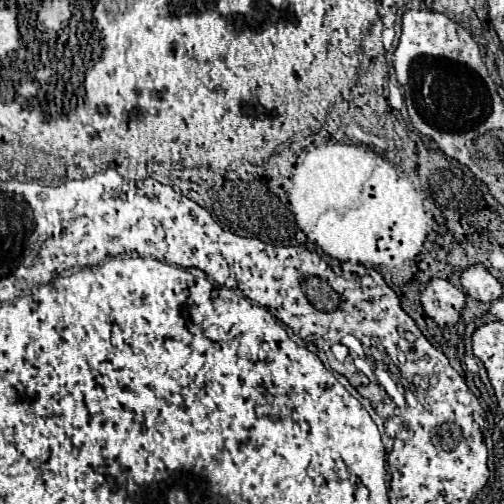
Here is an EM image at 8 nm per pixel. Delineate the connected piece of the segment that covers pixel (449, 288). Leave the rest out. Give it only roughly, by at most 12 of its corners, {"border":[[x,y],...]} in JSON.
{"border":[[434,277],[420,293],[440,327],[460,319],[466,295]]}

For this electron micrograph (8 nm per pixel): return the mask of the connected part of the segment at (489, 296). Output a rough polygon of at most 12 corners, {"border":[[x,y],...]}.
{"border":[[482,263],[466,267],[460,283],[478,301],[502,295],[500,281]]}

